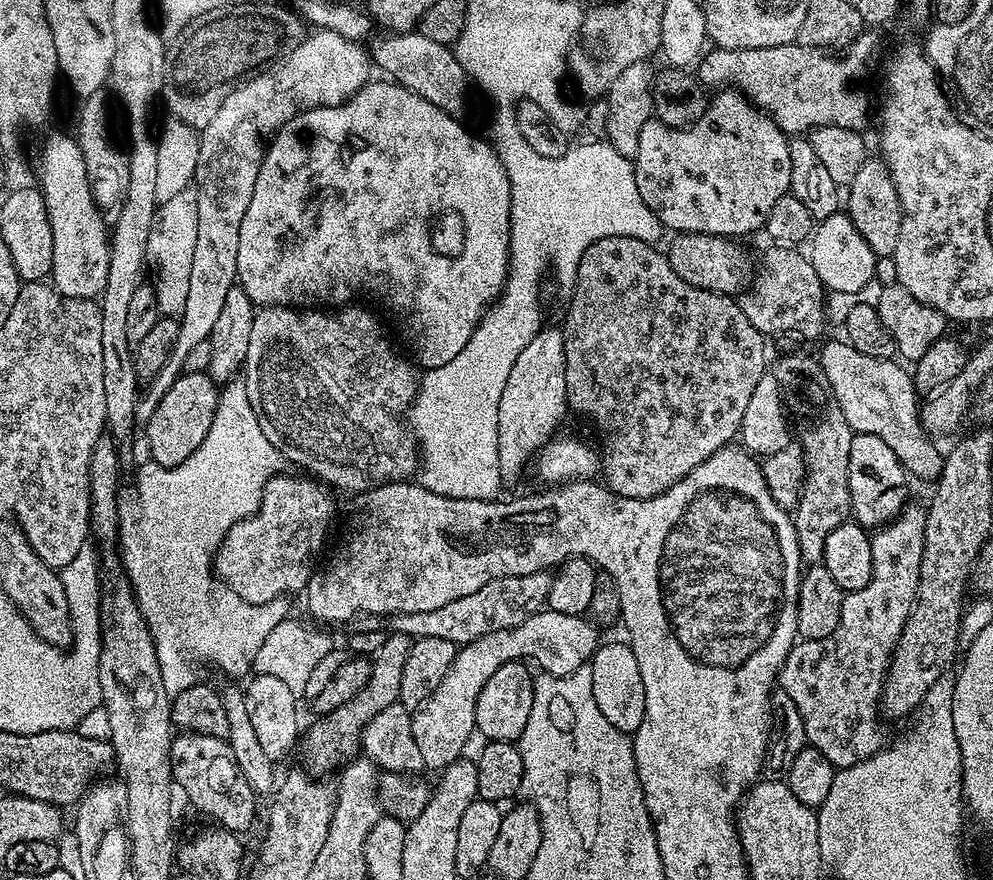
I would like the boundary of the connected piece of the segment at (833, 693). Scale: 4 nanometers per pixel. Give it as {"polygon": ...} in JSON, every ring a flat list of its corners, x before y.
{"polygon":[[915,502,909,503,901,510,898,516,895,516,891,522,885,524,882,528,877,528,871,533,872,537,872,557,874,558,874,570,870,582,866,582,866,586,862,586,862,590,857,592,849,592,845,595,842,602,842,610,838,618,838,626,834,630,834,634,830,634,821,640,800,640,792,645,790,654,786,658,786,662,780,667,778,677,779,691,786,693,790,698,790,702,794,702,798,708,798,713,802,714,802,726,804,727,804,739,813,748,817,748,822,754,826,754,826,758,832,763,832,767,839,770,849,768,855,764,861,764,863,760,868,760,885,747,884,728,880,725,881,717,878,715,880,706,880,691,884,685,884,675,888,672,888,663,892,657,892,651,896,649,898,638,902,634,902,626,906,626,906,618,912,609,912,603,916,601,916,591,918,590,918,574,922,570,922,546,924,545,924,531,926,530,926,511,920,508]]}

